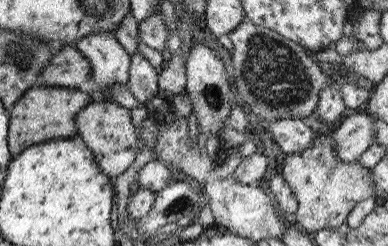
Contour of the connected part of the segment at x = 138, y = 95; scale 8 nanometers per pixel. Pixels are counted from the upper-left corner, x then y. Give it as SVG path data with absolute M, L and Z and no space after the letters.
M139 51L129 56L129 60L127 87L134 98L144 104L158 92L156 72Z

